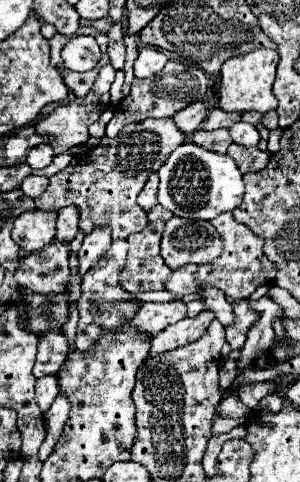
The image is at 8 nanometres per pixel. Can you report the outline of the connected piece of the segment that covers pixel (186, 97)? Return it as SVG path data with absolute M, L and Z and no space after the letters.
M168 60L168 64L164 66L164 72L160 72L160 76L152 76L146 80L134 78L130 94L116 106L116 114L106 126L106 136L116 138L118 132L126 124L134 122L134 118L138 122L146 120L146 118L170 118L176 112L180 112L182 108L186 108L188 104L202 100L206 90L208 90L208 76L202 68L198 68L196 64L182 64L176 60Z

